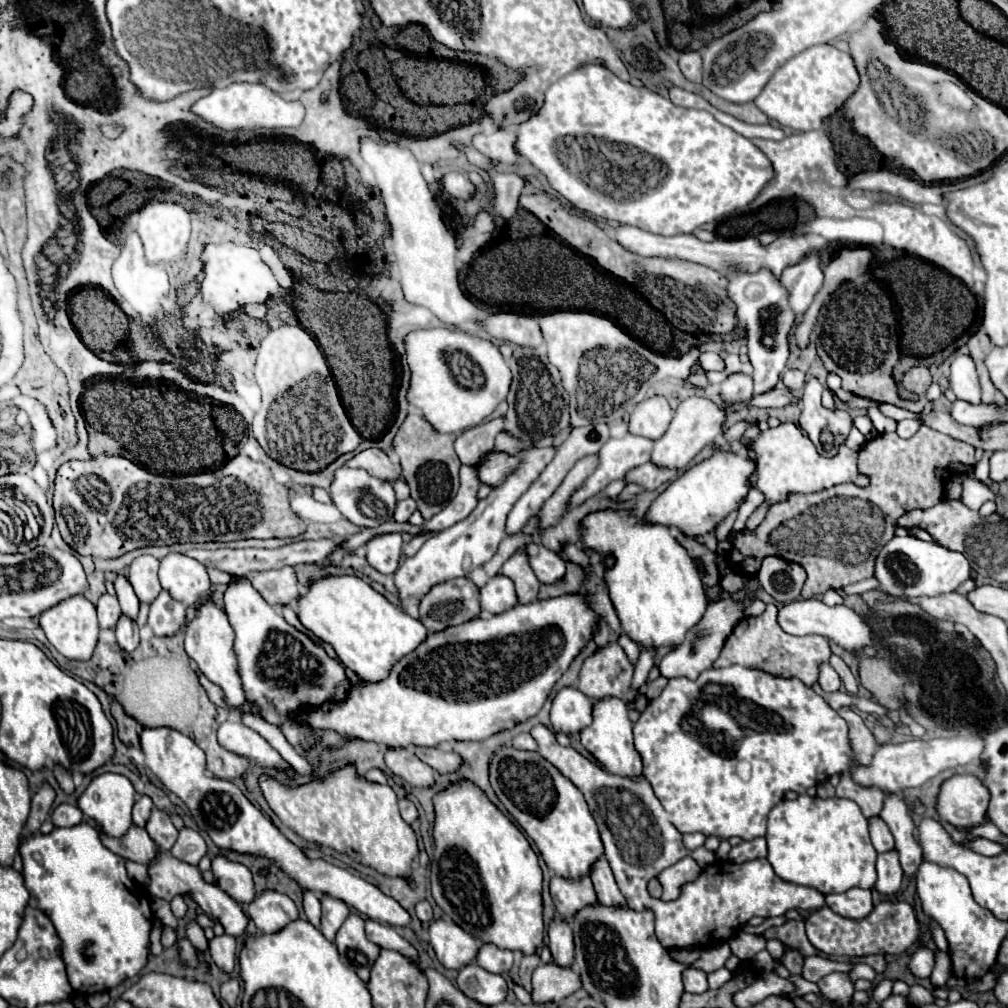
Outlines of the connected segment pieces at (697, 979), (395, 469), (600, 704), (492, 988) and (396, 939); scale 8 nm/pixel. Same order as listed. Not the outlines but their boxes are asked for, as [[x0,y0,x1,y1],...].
[[683,968,707,994],[347,448,401,482],[581,696,641,776],[457,962,507,1006],[365,918,417,962]]

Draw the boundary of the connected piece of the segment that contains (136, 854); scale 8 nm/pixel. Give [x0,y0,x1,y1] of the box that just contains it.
[87,818,157,864]

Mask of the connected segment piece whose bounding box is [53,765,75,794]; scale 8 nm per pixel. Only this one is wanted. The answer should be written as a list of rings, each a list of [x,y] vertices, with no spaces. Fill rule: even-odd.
[[[56,765],[54,770],[54,776],[60,786],[60,788],[67,794],[74,792],[75,787],[72,779],[72,775],[64,770],[61,766]]]

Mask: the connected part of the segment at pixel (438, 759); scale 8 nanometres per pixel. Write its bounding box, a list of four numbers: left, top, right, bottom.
[415,746,461,772]

